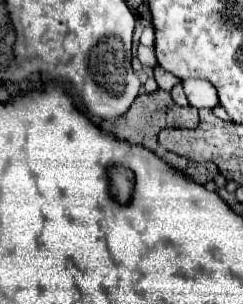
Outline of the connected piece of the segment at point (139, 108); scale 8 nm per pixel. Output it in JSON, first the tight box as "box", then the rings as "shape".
{"box":[102,89,198,153],"shape":[[[158,89],[154,93],[138,95],[124,117],[120,117],[116,121],[110,121],[110,123],[102,123],[102,129],[112,133],[120,141],[128,141],[132,145],[142,145],[142,147],[150,149],[152,153],[158,153],[158,133],[162,129],[168,129],[168,127],[194,129],[196,127],[196,119],[198,119],[198,111],[194,107],[180,107],[180,105],[176,105],[172,101],[170,93]]]}

